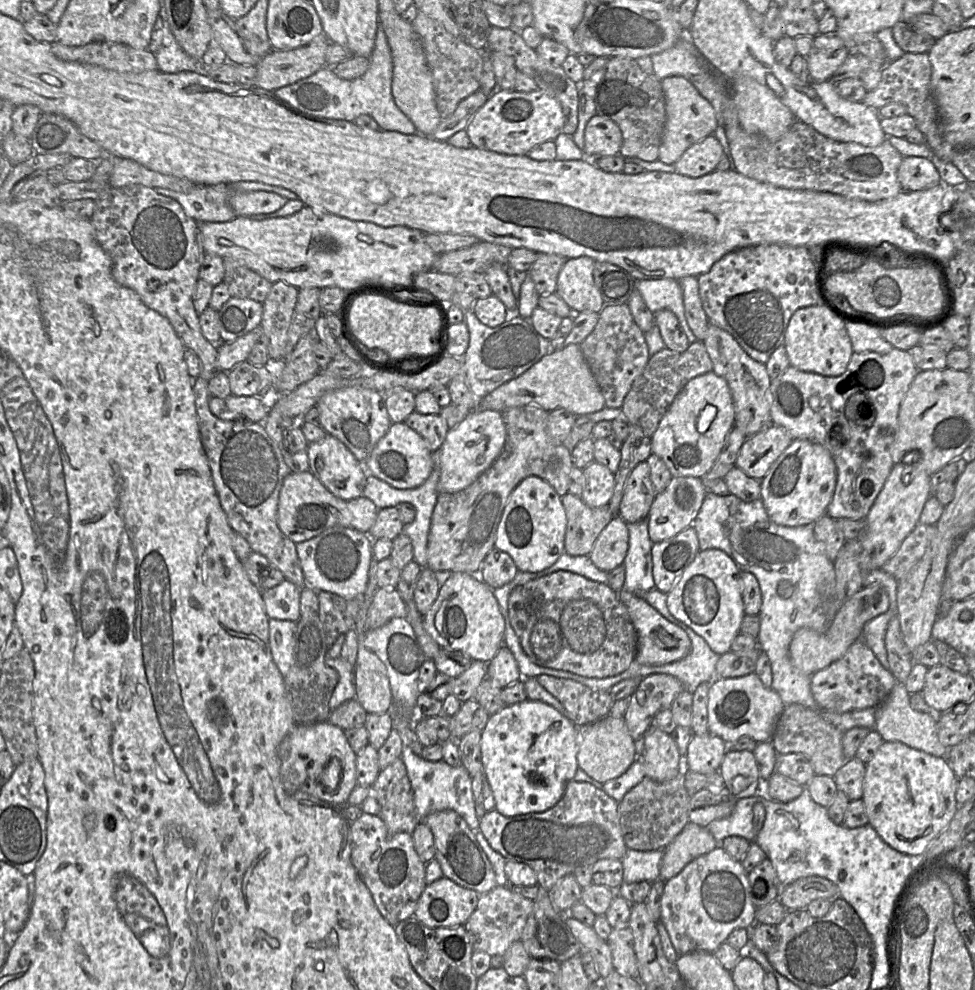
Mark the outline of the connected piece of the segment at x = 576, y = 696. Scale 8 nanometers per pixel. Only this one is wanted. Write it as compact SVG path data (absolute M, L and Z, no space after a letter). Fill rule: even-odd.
M539 675L536 680L562 703L566 716L576 726L590 724L609 716L615 702L609 691L593 690L572 679Z

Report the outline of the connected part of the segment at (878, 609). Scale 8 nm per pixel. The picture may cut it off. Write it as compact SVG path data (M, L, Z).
M873 585L862 588L839 607L826 632L819 633L812 629L803 628L794 634L789 647L793 665L801 673L810 676L824 669L841 658L856 641L862 640L865 624L886 612L889 605L889 597L883 586Z

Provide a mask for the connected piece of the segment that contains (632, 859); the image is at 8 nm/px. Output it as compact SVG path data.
M666 848L651 851L626 849L622 857L623 882L632 883L648 881L653 883L660 879L661 862Z

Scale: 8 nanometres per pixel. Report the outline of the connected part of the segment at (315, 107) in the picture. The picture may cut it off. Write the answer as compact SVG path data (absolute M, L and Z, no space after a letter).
M382 26L378 27L375 46L366 73L353 80L338 77L332 67L322 67L313 75L294 84L276 89L274 95L301 111L318 117L354 121L358 116L371 116L383 131L416 134L413 122L398 108L392 95L393 60Z

